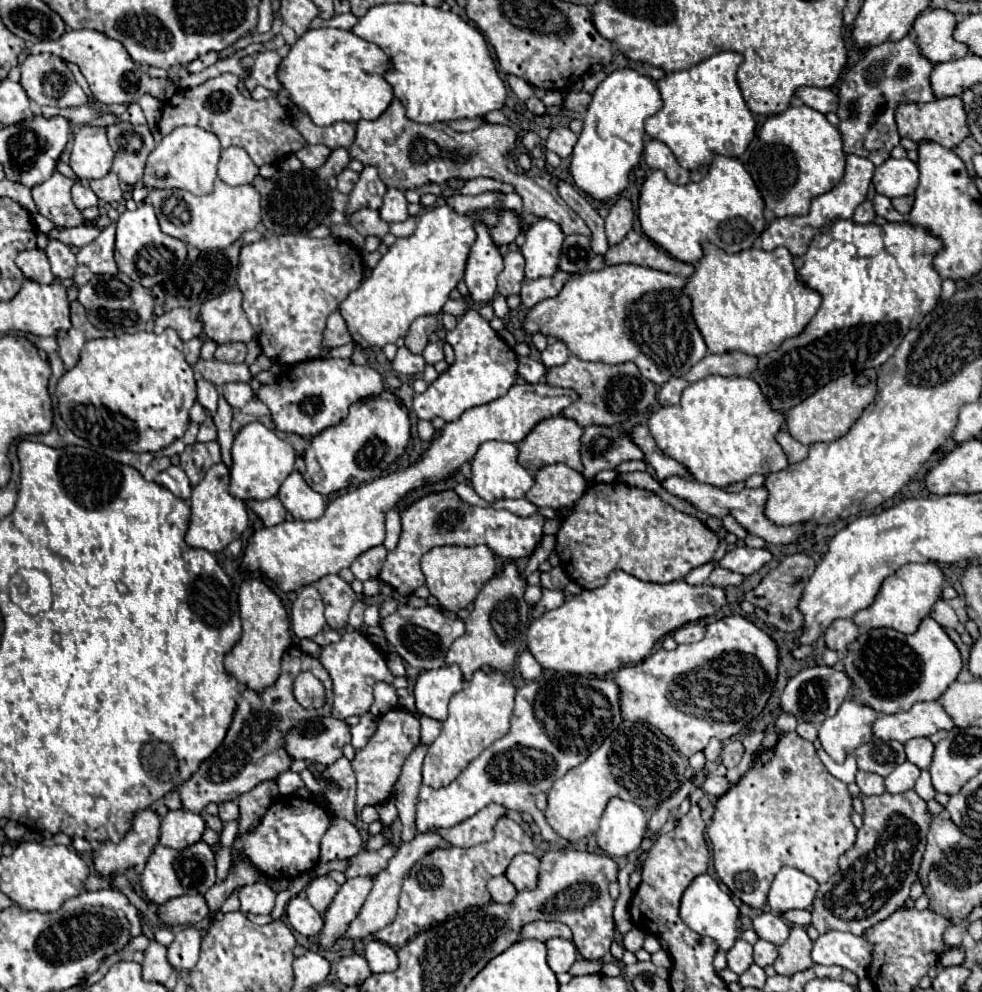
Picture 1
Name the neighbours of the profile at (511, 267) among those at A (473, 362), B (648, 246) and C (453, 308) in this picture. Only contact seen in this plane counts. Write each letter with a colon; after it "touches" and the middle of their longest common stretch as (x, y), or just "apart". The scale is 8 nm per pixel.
A: apart
B: apart
C: apart

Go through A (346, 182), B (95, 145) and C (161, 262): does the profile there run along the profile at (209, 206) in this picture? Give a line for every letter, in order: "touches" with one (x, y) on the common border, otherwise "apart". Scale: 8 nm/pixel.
A: apart
B: apart
C: touches (161, 228)

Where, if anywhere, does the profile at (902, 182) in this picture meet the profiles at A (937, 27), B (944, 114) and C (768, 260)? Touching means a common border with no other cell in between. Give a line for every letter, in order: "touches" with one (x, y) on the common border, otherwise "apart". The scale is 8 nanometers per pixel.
A: apart
B: apart
C: apart

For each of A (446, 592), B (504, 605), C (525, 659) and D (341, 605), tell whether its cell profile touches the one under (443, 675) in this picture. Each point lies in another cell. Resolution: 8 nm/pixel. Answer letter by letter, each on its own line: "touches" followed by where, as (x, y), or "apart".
A: apart
B: touches (459, 669)
C: apart
D: apart

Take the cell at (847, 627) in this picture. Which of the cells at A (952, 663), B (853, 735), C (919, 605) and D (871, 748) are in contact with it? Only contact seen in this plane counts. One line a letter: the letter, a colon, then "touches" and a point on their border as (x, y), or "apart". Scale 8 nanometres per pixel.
A: touches (852, 641)
B: apart
C: touches (855, 623)
D: apart

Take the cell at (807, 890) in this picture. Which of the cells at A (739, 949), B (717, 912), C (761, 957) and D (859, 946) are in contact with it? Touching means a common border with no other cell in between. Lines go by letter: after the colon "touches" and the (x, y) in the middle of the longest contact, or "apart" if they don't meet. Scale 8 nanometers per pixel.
A: apart
B: apart
C: apart
D: apart

